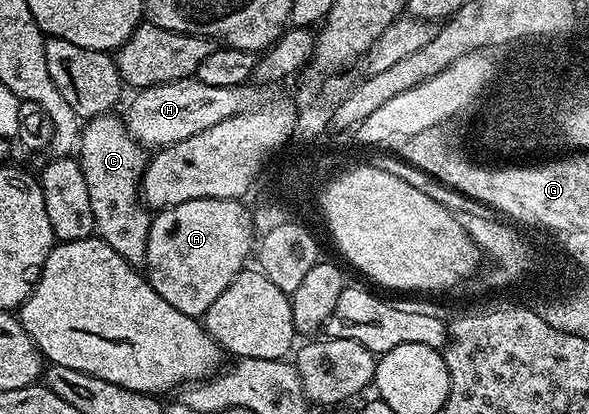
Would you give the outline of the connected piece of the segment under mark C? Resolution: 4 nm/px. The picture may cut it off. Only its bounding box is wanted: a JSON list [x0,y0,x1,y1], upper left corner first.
[78,115,152,267]

